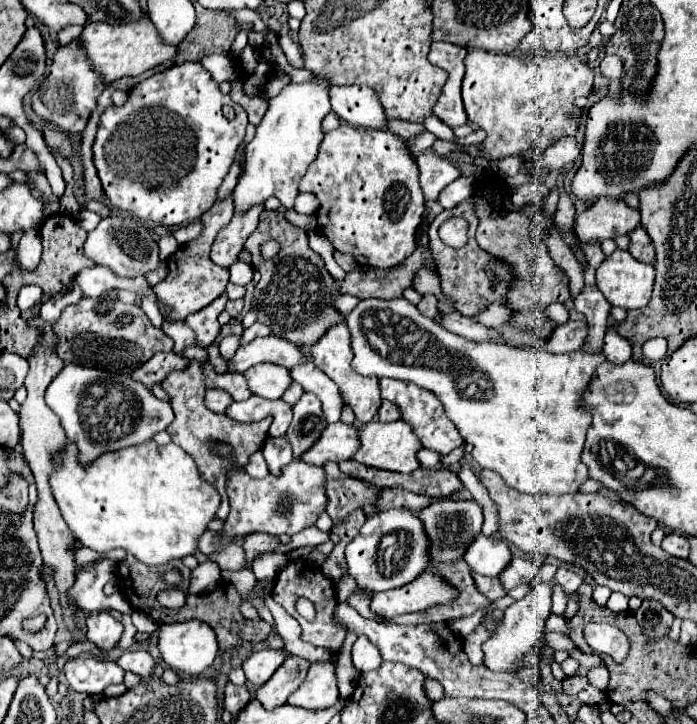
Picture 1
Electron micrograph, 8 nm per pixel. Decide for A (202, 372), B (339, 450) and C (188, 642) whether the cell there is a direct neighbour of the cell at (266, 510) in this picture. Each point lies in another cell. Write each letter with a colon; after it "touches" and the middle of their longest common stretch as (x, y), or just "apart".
A: touches (226, 488)
B: touches (311, 463)
C: apart

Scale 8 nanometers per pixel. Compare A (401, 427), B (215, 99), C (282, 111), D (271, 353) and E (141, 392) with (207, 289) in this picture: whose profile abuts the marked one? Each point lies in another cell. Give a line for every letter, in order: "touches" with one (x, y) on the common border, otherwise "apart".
A: apart
B: touches (207, 210)
C: touches (233, 203)
D: apart
E: apart

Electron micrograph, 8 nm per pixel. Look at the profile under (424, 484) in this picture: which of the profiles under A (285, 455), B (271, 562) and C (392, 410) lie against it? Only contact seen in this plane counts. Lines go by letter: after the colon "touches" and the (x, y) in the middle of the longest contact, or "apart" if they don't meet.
A: apart
B: apart
C: apart

